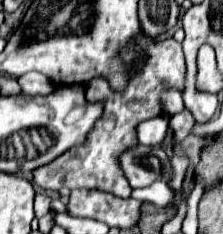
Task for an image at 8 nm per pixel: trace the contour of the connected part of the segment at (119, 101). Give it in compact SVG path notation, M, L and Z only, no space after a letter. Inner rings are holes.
M143 29L137 43L145 47L145 55L149 55L149 63L133 75L133 83L125 91L113 91L105 79L91 79L85 89L85 101L87 103L103 103L103 115L93 125L93 131L89 133L89 139L81 143L81 147L71 147L61 156L35 169L33 183L46 189L58 191L63 187L69 189L101 189L107 193L113 193L117 197L127 199L131 195L131 187L127 179L123 177L123 171L119 167L119 155L127 147L137 145L135 139L135 127L151 117L161 115L159 105L159 93L167 87L177 87L183 91L185 81L185 59L181 43L177 43L173 37L167 39L149 39Z

